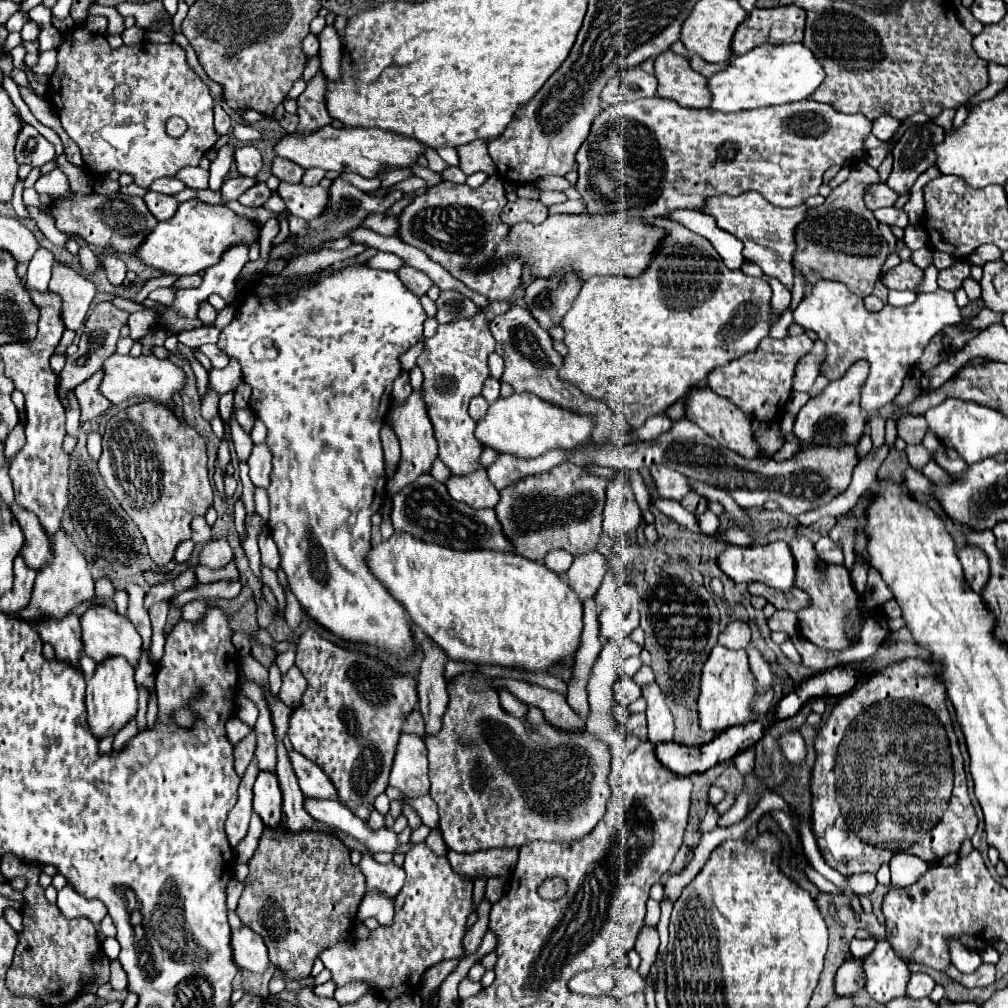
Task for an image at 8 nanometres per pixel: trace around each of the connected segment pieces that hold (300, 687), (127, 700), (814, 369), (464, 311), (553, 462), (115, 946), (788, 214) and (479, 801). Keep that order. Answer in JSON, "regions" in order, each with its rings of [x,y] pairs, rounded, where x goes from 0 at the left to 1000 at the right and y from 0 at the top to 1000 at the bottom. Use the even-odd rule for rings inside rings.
{"regions":[[[[288,662],[286,668],[280,670],[280,684],[278,684],[278,693],[284,701],[292,703],[300,695],[300,688],[304,686],[304,674],[296,666],[296,662]]],[[[109,652],[99,658],[85,678],[85,707],[87,721],[95,733],[115,729],[127,715],[135,711],[137,705],[137,684],[133,678],[133,664],[121,652]]],[[[810,338],[806,348],[792,358],[788,380],[786,380],[788,388],[796,388],[796,390],[804,388],[804,384],[812,374],[812,366],[813,366],[813,360],[817,358],[817,352],[819,352],[819,342],[815,338]]],[[[438,289],[433,303],[435,303],[435,313],[433,313],[435,320],[462,316],[474,309],[474,305],[454,289]]],[[[544,447],[536,453],[530,455],[514,455],[508,451],[496,451],[486,463],[484,463],[484,473],[488,477],[488,481],[496,487],[500,483],[504,483],[506,479],[516,477],[518,473],[524,471],[536,471],[540,467],[546,467],[548,463],[552,463],[554,459],[558,459],[562,455],[560,447]]],[[[109,930],[109,932],[105,932],[105,934],[101,936],[101,943],[103,943],[103,947],[111,953],[111,951],[115,951],[117,945],[119,945],[119,936],[117,936],[113,930]]],[[[740,189],[736,193],[712,193],[708,197],[700,197],[700,205],[696,211],[702,211],[710,217],[710,223],[738,241],[738,255],[746,257],[750,263],[756,265],[760,275],[772,277],[784,291],[788,285],[788,267],[786,267],[786,253],[788,253],[788,227],[798,217],[800,203],[796,205],[770,205],[760,199],[756,193],[748,189]]],[[[464,668],[464,670],[456,670],[450,676],[444,676],[444,689],[446,689],[446,697],[444,703],[440,707],[440,721],[435,729],[427,729],[423,731],[423,741],[425,741],[425,769],[427,769],[427,791],[433,795],[435,799],[435,807],[437,807],[437,824],[440,830],[440,836],[444,838],[446,844],[452,846],[470,846],[470,844],[478,844],[478,842],[490,842],[490,840],[518,840],[526,834],[571,834],[575,830],[579,830],[581,826],[585,826],[591,816],[597,813],[599,805],[601,805],[601,795],[605,791],[605,779],[603,779],[603,769],[605,769],[605,745],[599,737],[595,737],[591,731],[587,731],[585,727],[560,727],[550,723],[548,719],[540,717],[536,721],[526,721],[522,715],[518,713],[510,713],[506,711],[494,697],[494,688],[488,686],[482,680],[482,672],[476,668]],[[478,761],[480,769],[484,769],[484,777],[478,785],[472,785],[468,781],[468,769],[470,763]]]]}

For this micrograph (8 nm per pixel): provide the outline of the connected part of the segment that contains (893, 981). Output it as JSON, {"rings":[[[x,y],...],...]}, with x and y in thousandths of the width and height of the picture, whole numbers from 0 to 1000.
{"rings":[[[871,934],[867,943],[855,953],[859,983],[875,997],[895,989],[903,971],[901,957],[887,945],[881,934]]]}

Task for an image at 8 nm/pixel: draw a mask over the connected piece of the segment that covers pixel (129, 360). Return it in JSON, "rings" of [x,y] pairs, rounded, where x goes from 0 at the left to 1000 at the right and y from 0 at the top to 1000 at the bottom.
{"rings":[[[111,350],[103,358],[101,368],[103,368],[103,374],[101,374],[101,380],[99,380],[99,388],[111,402],[123,400],[125,396],[131,396],[131,394],[151,394],[155,398],[165,400],[183,382],[181,366],[177,362],[173,362],[171,358],[167,358],[167,356],[157,356],[153,352],[129,354],[129,352]]]}

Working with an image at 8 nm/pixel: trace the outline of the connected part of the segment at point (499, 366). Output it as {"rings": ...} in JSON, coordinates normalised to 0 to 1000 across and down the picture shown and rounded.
{"rings":[[[488,350],[484,354],[484,364],[486,364],[486,370],[488,370],[490,376],[498,374],[498,370],[500,370],[500,358],[498,358],[498,354],[494,350]]]}

